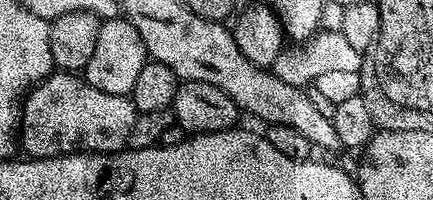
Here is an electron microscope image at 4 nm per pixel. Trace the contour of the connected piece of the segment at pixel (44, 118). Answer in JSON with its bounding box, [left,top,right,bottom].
[18,72,137,158]

